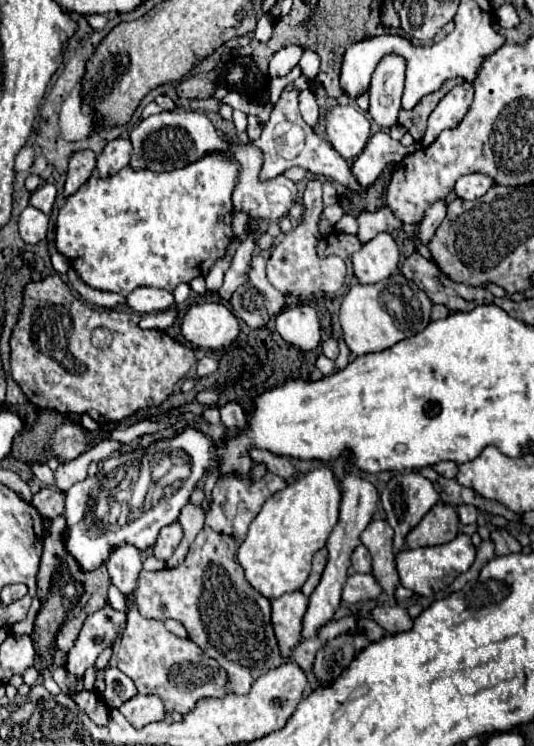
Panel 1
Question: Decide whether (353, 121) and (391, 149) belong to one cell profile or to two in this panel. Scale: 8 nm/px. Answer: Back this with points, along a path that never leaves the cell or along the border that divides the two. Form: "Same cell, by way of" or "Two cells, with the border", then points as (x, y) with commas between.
Two cells, with the border (351, 162), (361, 154), (374, 130)

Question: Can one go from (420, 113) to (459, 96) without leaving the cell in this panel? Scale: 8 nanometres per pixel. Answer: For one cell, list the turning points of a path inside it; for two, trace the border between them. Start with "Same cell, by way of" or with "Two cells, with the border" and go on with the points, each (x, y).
Two cells, with the border (420, 143), (425, 135), (431, 112), (435, 110), (437, 104), (455, 86), (461, 85), (463, 82)

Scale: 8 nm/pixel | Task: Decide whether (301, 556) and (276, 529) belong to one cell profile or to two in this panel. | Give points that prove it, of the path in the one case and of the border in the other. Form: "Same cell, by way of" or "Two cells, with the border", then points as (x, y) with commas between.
Same cell, by way of (294, 542)

